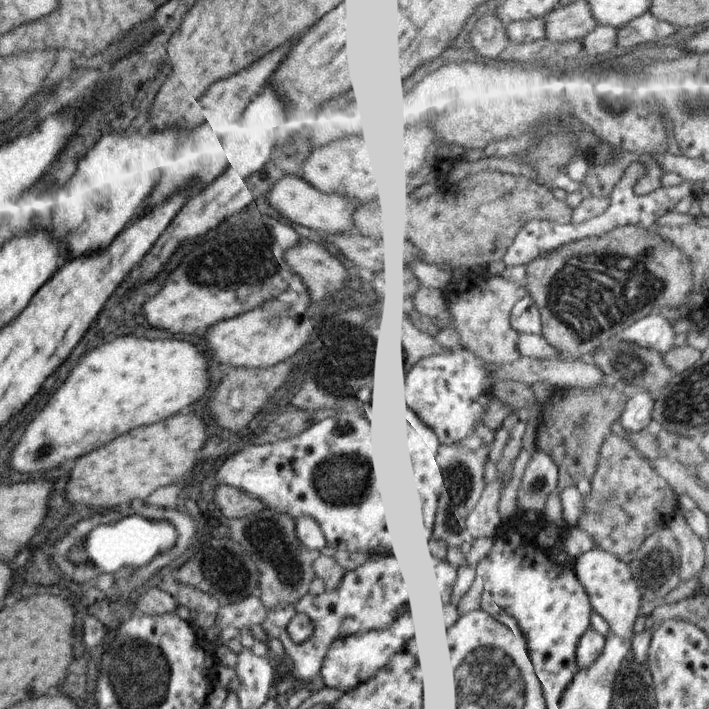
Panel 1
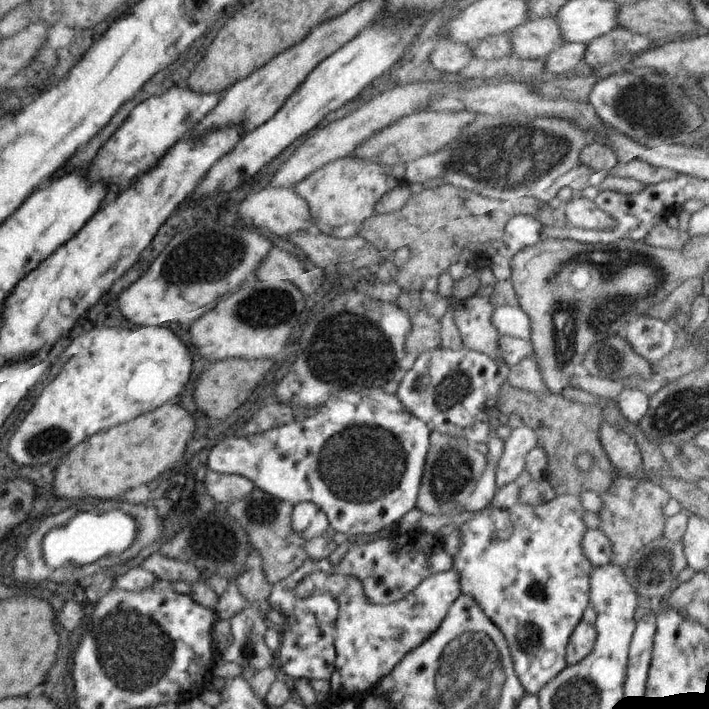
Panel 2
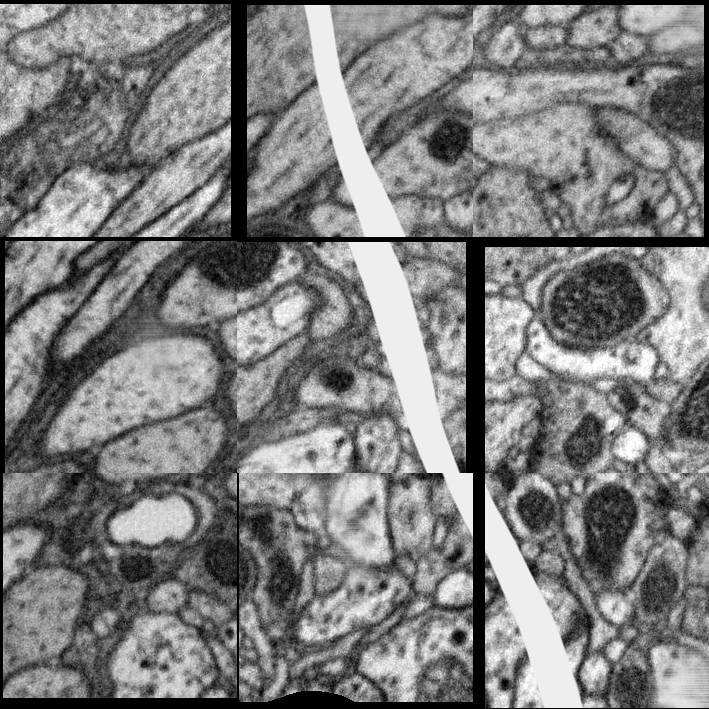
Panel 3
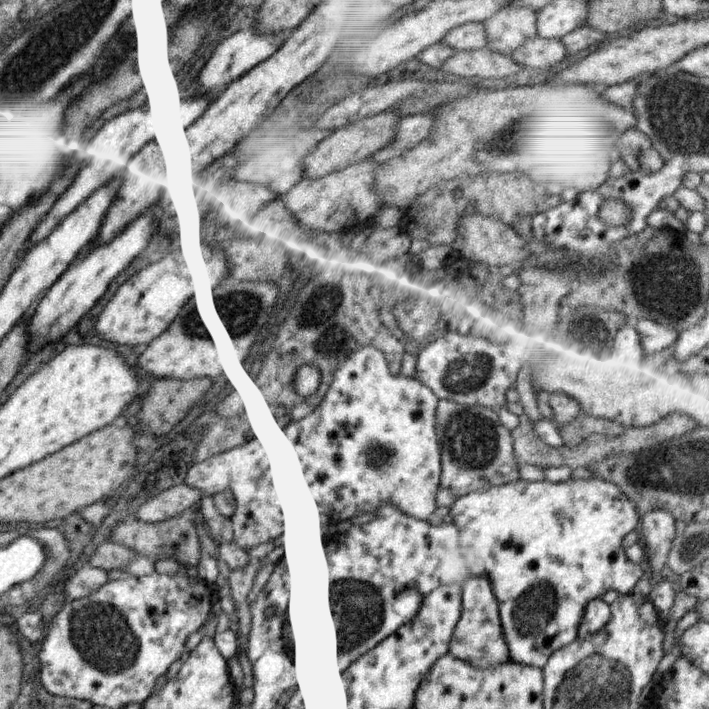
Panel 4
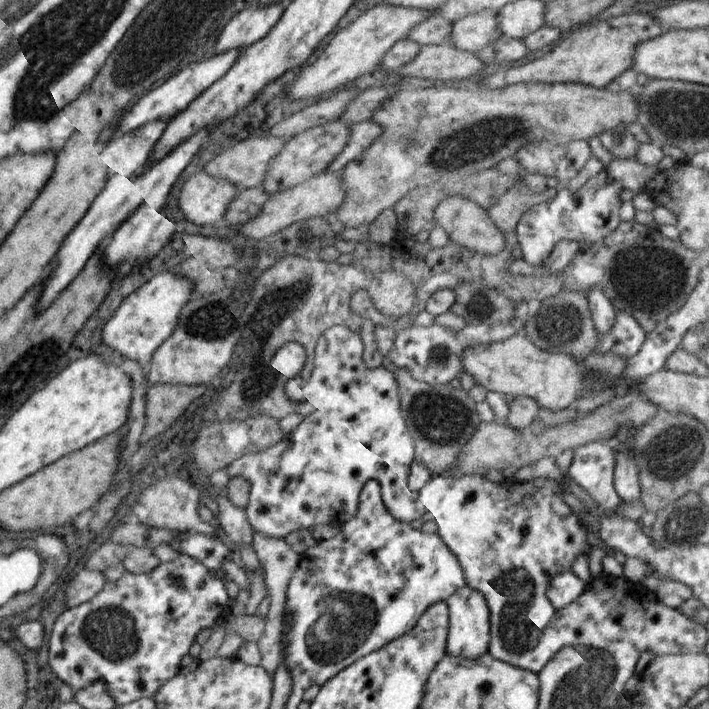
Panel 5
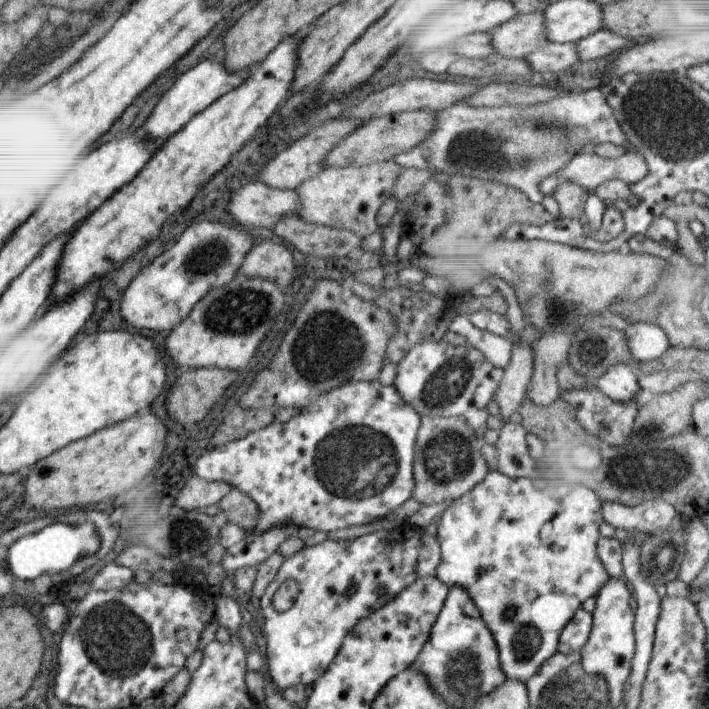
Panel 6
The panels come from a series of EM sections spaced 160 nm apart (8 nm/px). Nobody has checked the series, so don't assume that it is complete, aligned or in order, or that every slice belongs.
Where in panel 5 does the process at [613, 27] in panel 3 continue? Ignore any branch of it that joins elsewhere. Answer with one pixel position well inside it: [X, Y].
[476, 30]

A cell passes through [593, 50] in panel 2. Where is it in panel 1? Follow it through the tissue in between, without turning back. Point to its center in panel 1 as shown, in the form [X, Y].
[647, 29]

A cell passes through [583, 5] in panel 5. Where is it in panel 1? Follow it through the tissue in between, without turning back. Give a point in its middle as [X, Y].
[696, 1]

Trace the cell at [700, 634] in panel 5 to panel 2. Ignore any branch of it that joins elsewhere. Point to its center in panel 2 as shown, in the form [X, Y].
[577, 703]

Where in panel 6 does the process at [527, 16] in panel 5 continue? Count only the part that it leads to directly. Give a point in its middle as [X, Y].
[567, 21]

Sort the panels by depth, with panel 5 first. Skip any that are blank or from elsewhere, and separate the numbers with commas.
5, 4, 6, 2, 1, 3

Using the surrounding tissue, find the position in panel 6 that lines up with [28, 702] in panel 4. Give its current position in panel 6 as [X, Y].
[34, 696]

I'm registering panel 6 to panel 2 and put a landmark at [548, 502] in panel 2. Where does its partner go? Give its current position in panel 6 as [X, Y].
[540, 505]

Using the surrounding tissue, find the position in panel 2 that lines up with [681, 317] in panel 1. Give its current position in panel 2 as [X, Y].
[668, 327]

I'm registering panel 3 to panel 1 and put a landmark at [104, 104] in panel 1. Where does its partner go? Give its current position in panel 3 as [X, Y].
[107, 98]

